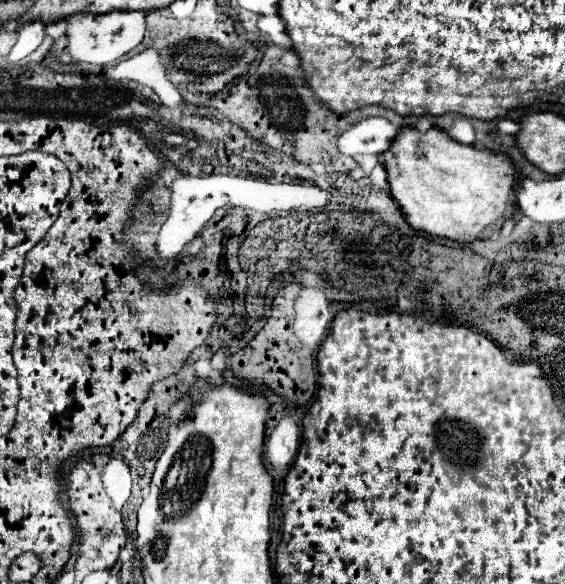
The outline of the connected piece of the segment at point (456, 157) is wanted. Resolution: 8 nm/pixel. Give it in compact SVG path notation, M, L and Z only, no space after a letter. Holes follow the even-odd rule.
M402 128L392 148L384 152L384 168L388 172L392 198L400 204L406 222L412 228L422 230L426 234L442 236L456 242L484 240L490 238L494 232L502 230L504 222L514 216L516 210L514 188L516 180L520 180L522 174L512 164L510 156L484 148L476 150L474 146L460 144L438 128L430 128L428 132L420 132L418 128ZM418 150L424 152L424 158L416 156Z

